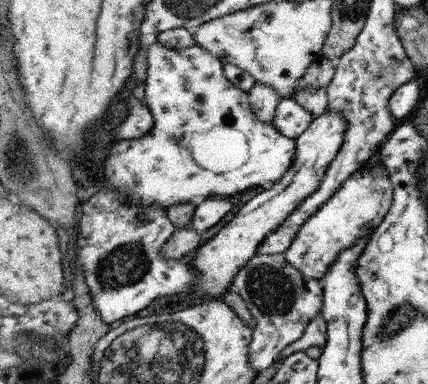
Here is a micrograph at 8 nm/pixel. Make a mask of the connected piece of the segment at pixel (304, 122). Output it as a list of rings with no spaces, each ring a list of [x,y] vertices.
[[[291,96],[279,101],[272,124],[286,137],[296,140],[309,128],[313,119],[311,112],[299,106]]]

